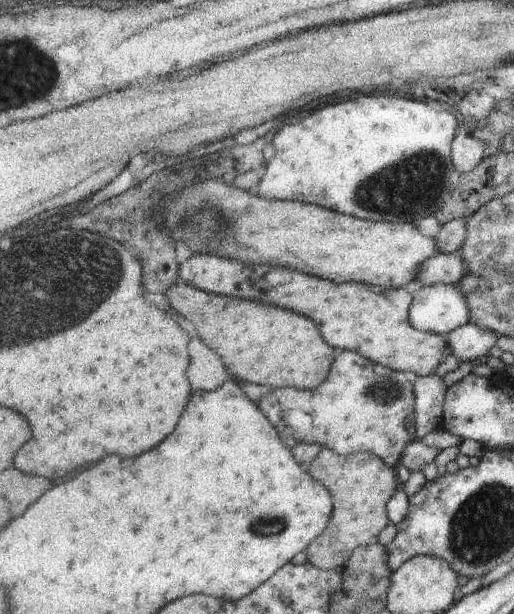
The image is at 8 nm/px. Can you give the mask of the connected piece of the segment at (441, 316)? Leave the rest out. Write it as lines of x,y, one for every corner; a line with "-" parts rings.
454,284
424,287
413,299
410,323
416,329
446,335
470,323
469,299

